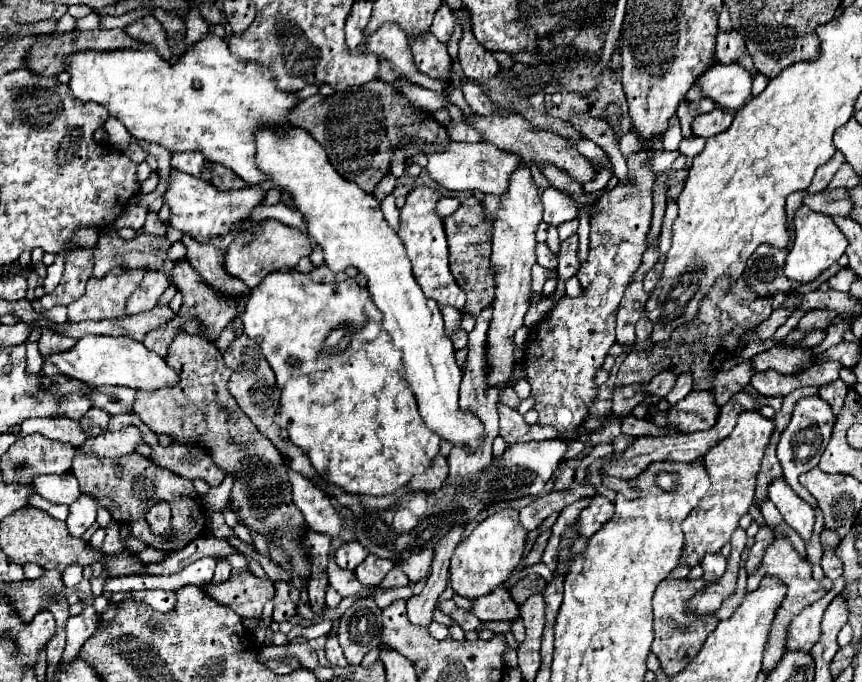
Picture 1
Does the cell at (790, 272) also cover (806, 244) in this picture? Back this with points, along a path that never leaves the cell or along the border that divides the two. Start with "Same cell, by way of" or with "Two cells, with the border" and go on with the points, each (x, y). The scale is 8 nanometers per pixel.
Same cell, by way of (796, 258)

